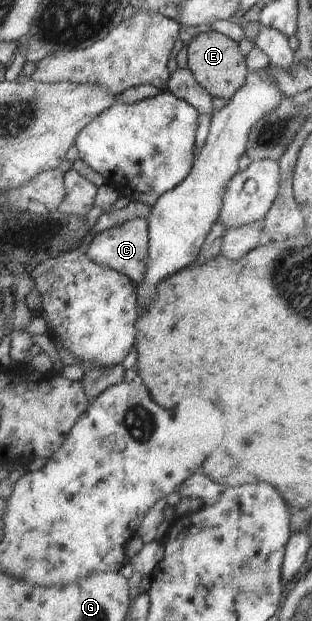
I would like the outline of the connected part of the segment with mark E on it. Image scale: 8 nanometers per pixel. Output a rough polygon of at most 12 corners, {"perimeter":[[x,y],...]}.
{"perimeter":[[210,30],[188,46],[188,70],[230,101],[248,81],[239,43]]}

